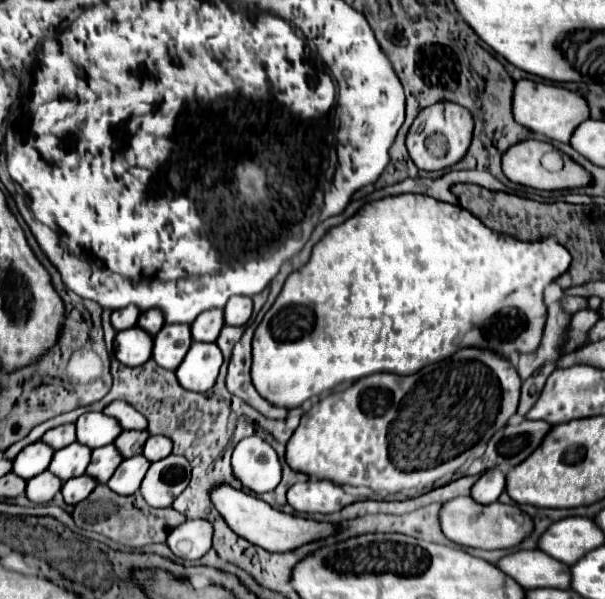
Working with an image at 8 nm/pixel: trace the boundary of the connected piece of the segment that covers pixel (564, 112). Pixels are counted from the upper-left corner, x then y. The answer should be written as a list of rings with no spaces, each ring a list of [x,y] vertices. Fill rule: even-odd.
[[[519,80],[515,82],[515,94],[513,94],[513,116],[519,124],[527,126],[533,132],[545,134],[551,140],[557,142],[569,142],[575,128],[589,120],[589,104],[583,96],[577,92],[571,92],[567,88],[551,86],[551,84],[541,84],[533,80]]]

